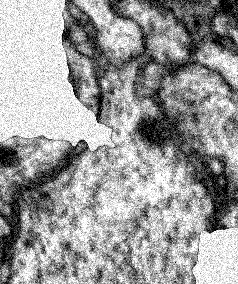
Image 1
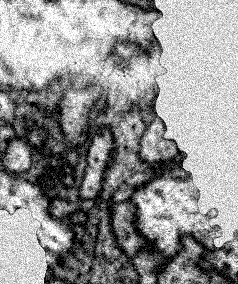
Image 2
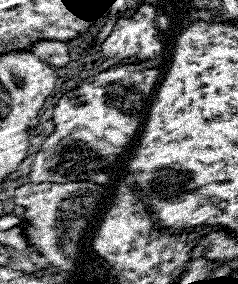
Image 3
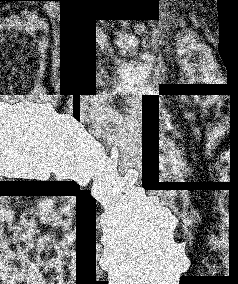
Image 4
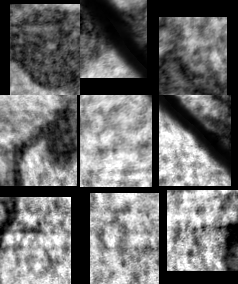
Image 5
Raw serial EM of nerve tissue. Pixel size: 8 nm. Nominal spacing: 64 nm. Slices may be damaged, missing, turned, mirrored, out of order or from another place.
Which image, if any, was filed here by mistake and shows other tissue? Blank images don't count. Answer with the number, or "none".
2

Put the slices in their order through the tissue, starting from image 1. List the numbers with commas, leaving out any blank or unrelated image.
1, 4, 3, 5

